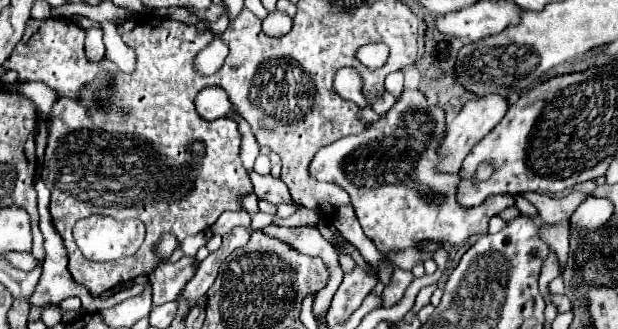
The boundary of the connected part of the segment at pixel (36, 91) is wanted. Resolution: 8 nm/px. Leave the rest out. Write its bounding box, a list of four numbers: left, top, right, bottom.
[18,83,60,119]

